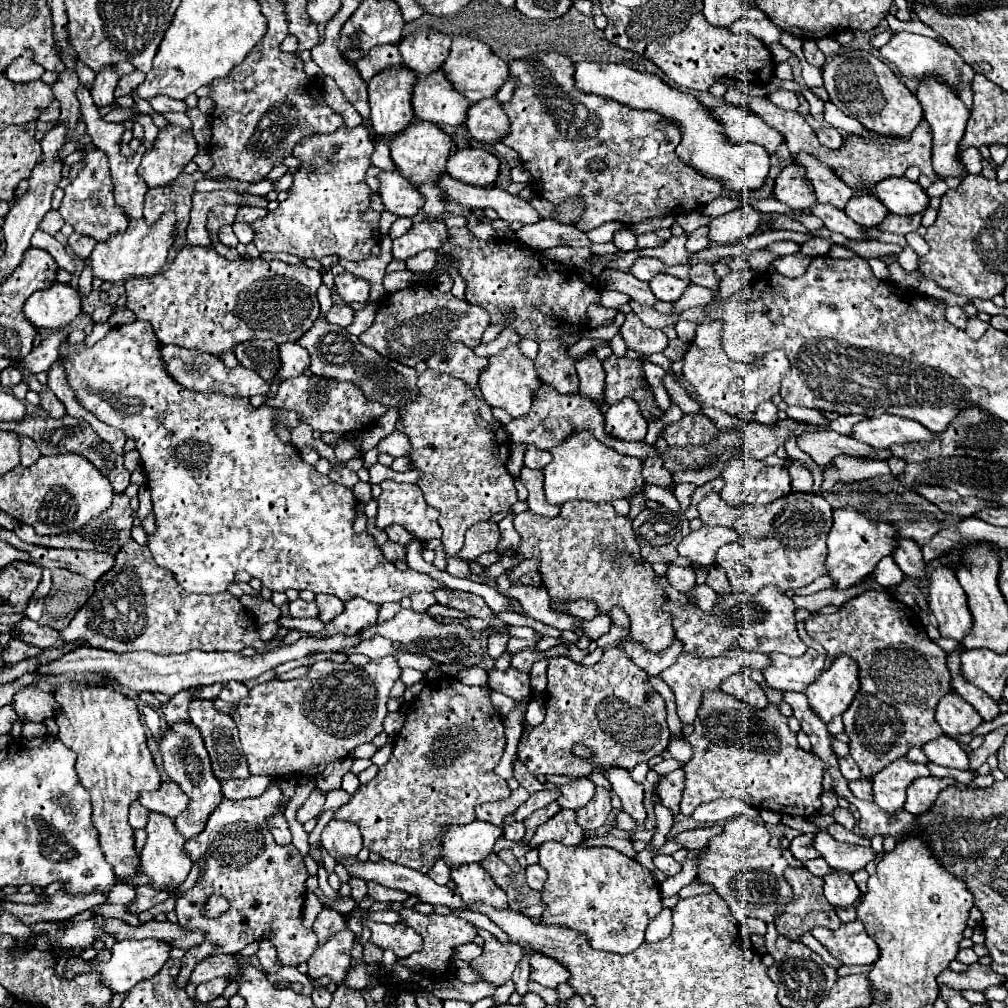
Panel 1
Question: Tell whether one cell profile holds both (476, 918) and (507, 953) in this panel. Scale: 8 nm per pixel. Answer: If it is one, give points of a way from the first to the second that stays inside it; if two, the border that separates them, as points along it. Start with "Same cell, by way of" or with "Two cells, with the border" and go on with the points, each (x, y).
Two cells, with the border (478, 929), (491, 932), (496, 937), (496, 939), (499, 940), (499, 942), (501, 942), (502, 944), (511, 943)

